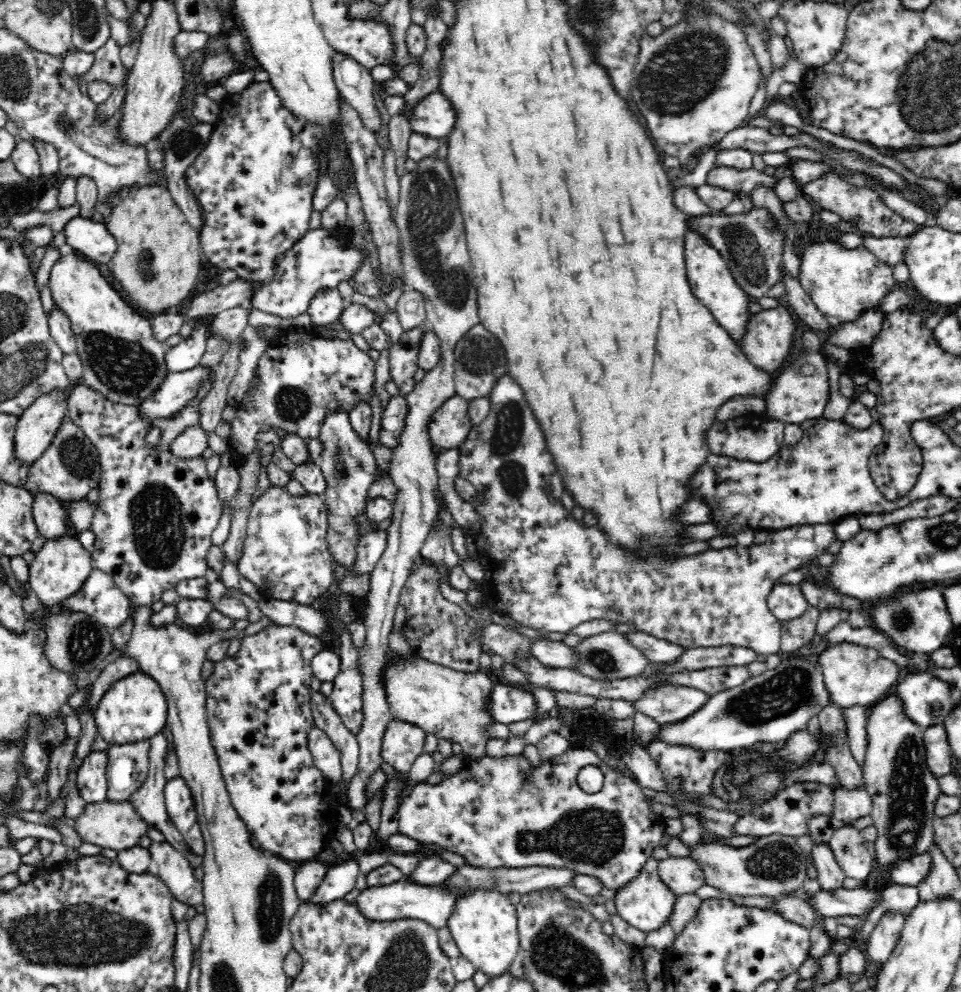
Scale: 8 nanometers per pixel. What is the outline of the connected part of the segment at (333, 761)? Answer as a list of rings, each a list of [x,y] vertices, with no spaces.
[[[314,726],[308,731],[308,746],[315,766],[323,773],[330,784],[342,780],[342,761],[338,749],[327,734]]]

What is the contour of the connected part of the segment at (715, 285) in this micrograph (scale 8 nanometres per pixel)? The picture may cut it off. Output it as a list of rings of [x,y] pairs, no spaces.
[[[687,228],[684,236],[684,256],[688,282],[691,284],[692,293],[713,314],[722,328],[730,335],[734,342],[742,340],[746,332],[746,324],[752,318],[750,312],[750,298],[740,288],[731,270],[728,268],[724,257],[701,235]]]

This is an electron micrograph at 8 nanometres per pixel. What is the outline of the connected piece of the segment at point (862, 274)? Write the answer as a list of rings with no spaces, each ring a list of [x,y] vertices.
[[[832,241],[816,242],[804,248],[800,257],[799,282],[832,325],[854,322],[866,310],[878,309],[880,302],[896,286],[892,266],[860,245],[848,250]]]

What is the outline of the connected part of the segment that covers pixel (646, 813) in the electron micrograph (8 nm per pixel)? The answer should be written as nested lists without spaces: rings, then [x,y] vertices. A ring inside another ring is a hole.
[[[572,747],[566,750],[562,756],[554,756],[550,760],[542,760],[540,765],[537,769],[533,768],[523,754],[498,756],[496,758],[492,758],[486,754],[476,759],[468,759],[465,757],[464,766],[460,772],[449,776],[437,784],[416,783],[410,788],[410,794],[401,800],[400,806],[398,807],[398,832],[414,840],[419,840],[426,844],[433,844],[437,849],[445,849],[458,853],[466,859],[466,864],[470,866],[490,869],[500,867],[526,868],[527,866],[568,867],[578,871],[580,875],[590,875],[600,879],[600,882],[604,883],[606,888],[615,891],[624,888],[624,884],[630,884],[630,880],[634,880],[640,874],[640,870],[642,870],[644,864],[652,857],[654,848],[661,846],[662,837],[665,835],[665,825],[663,822],[658,822],[656,819],[658,814],[653,813],[650,807],[648,807],[646,797],[644,796],[644,792],[642,792],[642,786],[636,780],[610,768],[610,766],[596,755],[596,752],[590,749]],[[584,766],[596,766],[604,774],[604,784],[598,792],[587,793],[578,786],[578,780],[576,778],[578,777],[580,768],[584,768]]]

